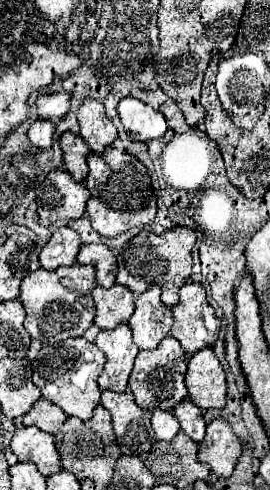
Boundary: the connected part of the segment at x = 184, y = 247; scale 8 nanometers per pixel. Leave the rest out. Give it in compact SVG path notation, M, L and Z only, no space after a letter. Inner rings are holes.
M187 226L171 228L171 230L167 230L167 232L159 234L159 236L151 234L151 232L139 232L135 238L131 238L117 252L117 264L119 264L117 284L127 286L133 294L143 294L147 288L157 284L163 290L161 292L161 300L167 306L173 306L179 300L181 286L185 286L189 276L191 276L191 268L193 268L191 250L193 250L195 242L197 242L195 230L191 230ZM131 250L133 250L133 258L137 254L137 272L131 272Z

